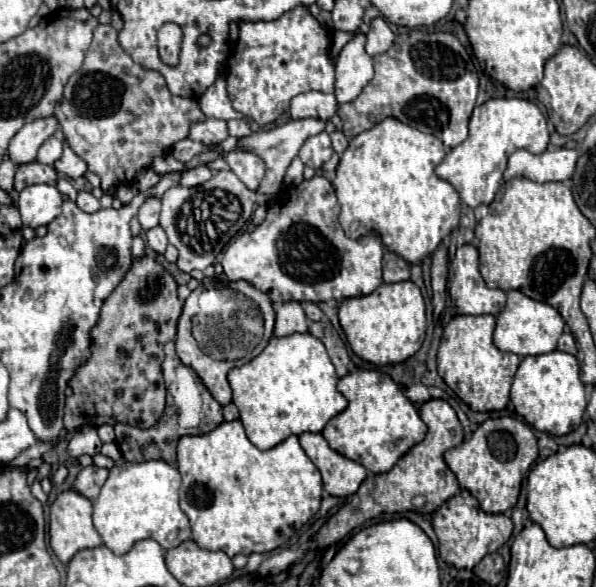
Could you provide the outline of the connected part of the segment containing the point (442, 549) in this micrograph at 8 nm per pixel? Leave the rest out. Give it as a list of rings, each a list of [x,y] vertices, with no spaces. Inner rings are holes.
[[[461,490],[453,498],[449,498],[437,512],[433,512],[433,530],[439,540],[439,556],[455,568],[471,570],[485,554],[497,552],[509,540],[513,522],[505,514],[483,512],[477,498],[471,492]]]

